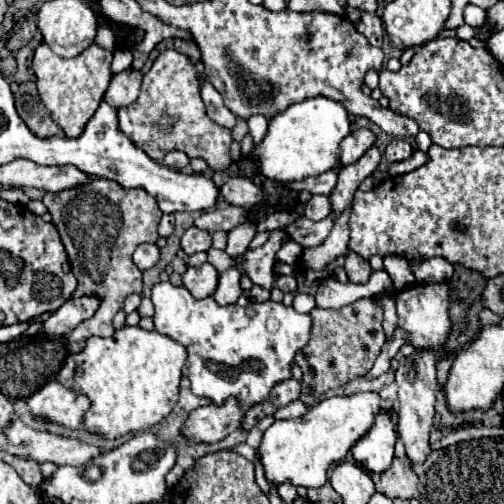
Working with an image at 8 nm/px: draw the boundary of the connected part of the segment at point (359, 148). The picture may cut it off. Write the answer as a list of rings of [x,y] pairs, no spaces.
[[[357,128],[341,142],[341,164],[355,164],[371,146],[375,146],[375,134],[369,128]]]

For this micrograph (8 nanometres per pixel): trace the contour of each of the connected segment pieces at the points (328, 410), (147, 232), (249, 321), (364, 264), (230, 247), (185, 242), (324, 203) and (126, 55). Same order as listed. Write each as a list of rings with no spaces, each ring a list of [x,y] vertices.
[[[375,392],[333,396],[315,404],[305,416],[295,420],[277,420],[263,434],[261,446],[257,448],[257,458],[265,466],[267,480],[271,484],[281,484],[291,480],[293,486],[319,488],[327,480],[327,472],[333,464],[345,460],[349,450],[361,440],[375,422],[379,412],[393,414],[393,402],[381,398]]]
[[[95,178],[81,188],[49,192],[45,194],[43,204],[53,216],[53,224],[61,234],[73,274],[79,280],[73,298],[95,296],[101,300],[95,316],[81,322],[67,336],[69,352],[81,352],[87,338],[113,336],[115,328],[111,320],[123,308],[123,300],[133,292],[141,294],[141,270],[133,264],[131,256],[139,244],[157,242],[157,224],[163,212],[157,208],[153,196],[149,196],[143,188],[123,188],[115,180],[105,178]]]
[[[171,282],[155,284],[151,300],[155,304],[155,316],[153,316],[155,330],[187,348],[185,366],[189,370],[191,392],[195,396],[209,398],[219,406],[225,404],[229,396],[237,398],[239,406],[245,410],[267,400],[269,392],[277,384],[293,376],[291,368],[295,364],[295,354],[307,346],[311,334],[311,314],[299,314],[281,302],[277,304],[267,300],[259,304],[251,300],[247,306],[239,306],[239,304],[219,306],[211,296],[203,300],[195,300],[185,286],[175,288],[171,286]]]
[[[349,252],[347,254],[347,260],[345,260],[345,270],[347,270],[347,276],[353,284],[365,284],[365,280],[369,280],[371,276],[371,266],[365,258],[357,256],[355,252]]]
[[[249,222],[237,224],[233,230],[229,230],[229,238],[227,238],[225,252],[229,256],[241,256],[247,250],[247,246],[253,240],[255,234],[257,234],[255,224],[249,224]]]
[[[189,228],[183,236],[181,236],[181,250],[191,256],[195,252],[207,252],[211,248],[211,236],[207,230],[199,230],[199,228]]]
[[[311,196],[311,200],[305,204],[303,216],[309,220],[323,220],[331,212],[331,204],[327,196]]]
[[[115,50],[113,52],[113,62],[111,62],[111,72],[119,74],[119,72],[129,70],[131,62],[133,62],[133,54],[129,50]]]

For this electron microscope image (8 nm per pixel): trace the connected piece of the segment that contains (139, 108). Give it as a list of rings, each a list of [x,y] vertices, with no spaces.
[[[175,50],[161,52],[151,70],[143,76],[139,98],[127,108],[119,108],[119,128],[155,162],[161,162],[171,150],[181,150],[189,158],[203,158],[209,168],[221,172],[231,164],[229,146],[233,138],[229,130],[221,128],[207,116],[197,80],[201,74],[201,62],[193,66],[187,56]]]

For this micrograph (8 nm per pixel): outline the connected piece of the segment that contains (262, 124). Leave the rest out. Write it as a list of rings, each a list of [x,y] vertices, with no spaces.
[[[251,116],[249,118],[249,134],[253,138],[253,146],[259,146],[263,136],[267,134],[267,124],[269,120],[265,116]]]

